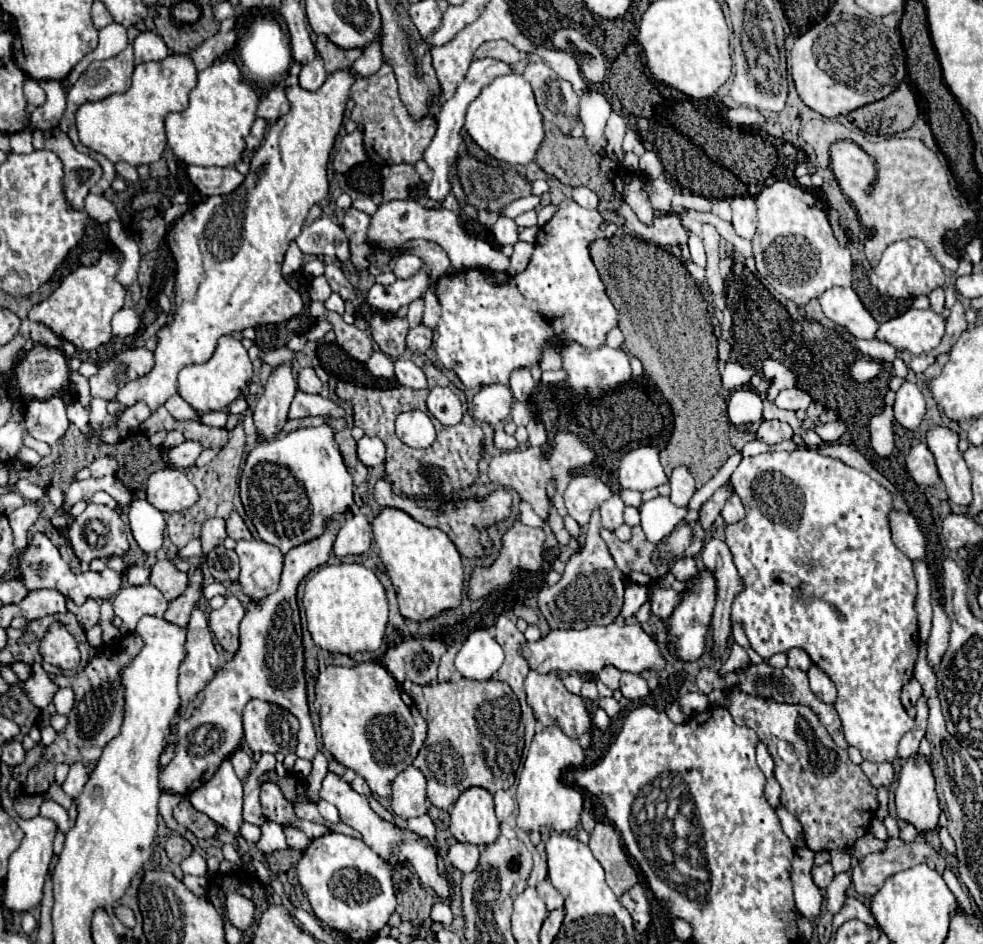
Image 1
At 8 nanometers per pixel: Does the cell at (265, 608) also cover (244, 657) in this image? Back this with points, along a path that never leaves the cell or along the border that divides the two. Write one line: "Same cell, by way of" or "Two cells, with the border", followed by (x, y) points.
Same cell, by way of (254, 641)

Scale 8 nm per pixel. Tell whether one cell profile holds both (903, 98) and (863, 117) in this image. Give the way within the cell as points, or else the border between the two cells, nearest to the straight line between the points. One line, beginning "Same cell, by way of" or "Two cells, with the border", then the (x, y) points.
Same cell, by way of (883, 105)

